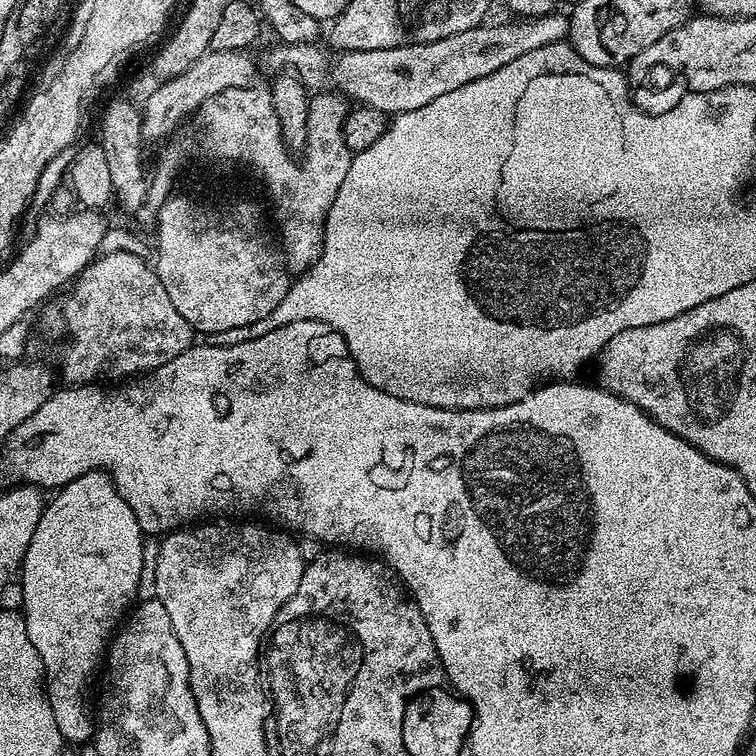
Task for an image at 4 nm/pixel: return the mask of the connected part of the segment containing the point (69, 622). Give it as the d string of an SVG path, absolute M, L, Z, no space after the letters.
M107 472L82 474L53 496L56 497L45 503L42 518L38 518L38 526L34 526L34 538L30 538L30 546L26 546L18 584L20 580L26 634L30 634L30 642L34 642L34 650L38 650L42 658L44 688L48 691L50 710L54 710L54 722L58 722L58 730L65 742L83 746L95 737L98 723L94 704L92 708L92 675L99 664L101 667L118 625L137 599L146 536L140 531L138 518L134 518L134 510L126 506L126 498L118 494Z

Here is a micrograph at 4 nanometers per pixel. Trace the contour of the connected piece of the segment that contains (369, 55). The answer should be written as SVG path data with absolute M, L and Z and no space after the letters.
M560 10L513 21L513 24L489 23L450 34L450 38L405 42L398 48L340 52L336 60L335 89L353 101L356 99L357 105L389 114L419 110L426 102L434 102L434 98L442 98L442 94L450 94L458 86L486 78L486 74L502 70L502 66L514 62L514 58L522 58L522 54L530 54L530 50L561 43L568 35L568 16Z

